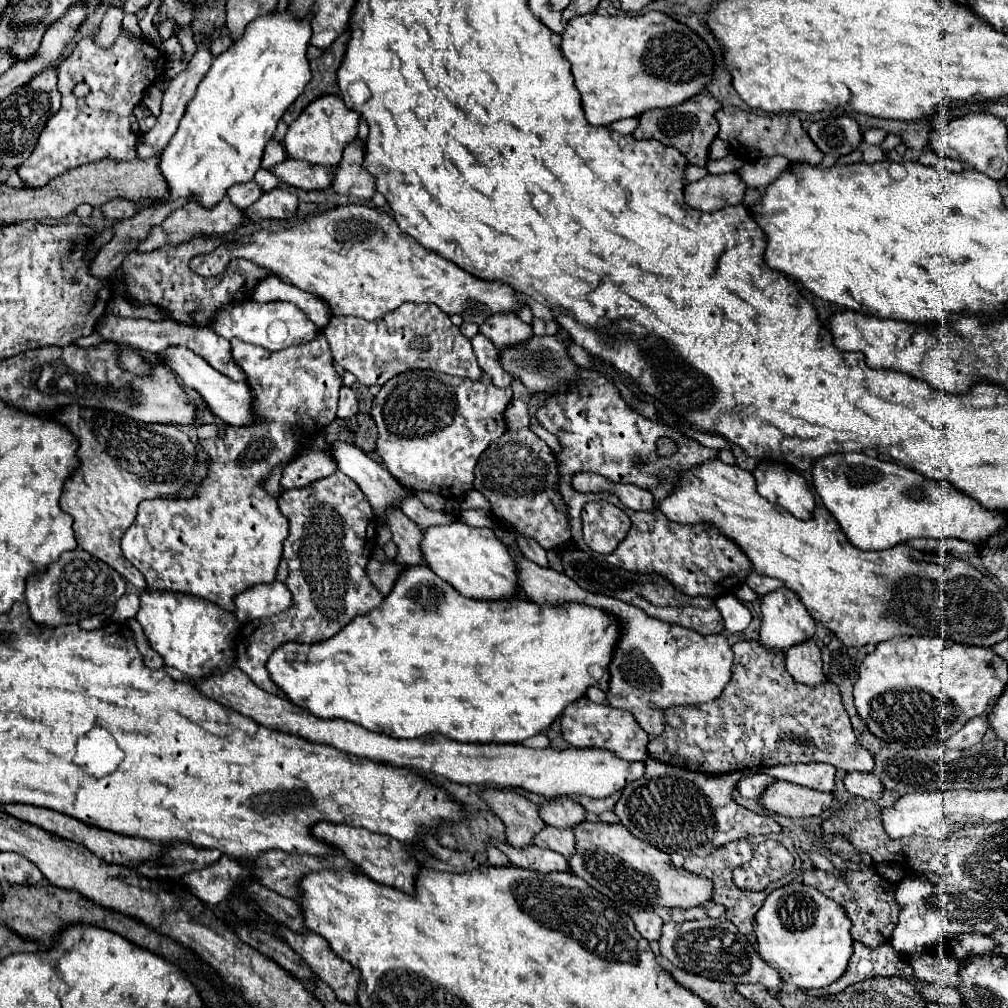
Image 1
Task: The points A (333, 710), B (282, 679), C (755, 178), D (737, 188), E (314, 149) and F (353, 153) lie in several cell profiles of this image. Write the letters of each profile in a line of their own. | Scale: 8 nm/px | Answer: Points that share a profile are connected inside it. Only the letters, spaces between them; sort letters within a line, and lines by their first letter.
A B
C
D
E
F

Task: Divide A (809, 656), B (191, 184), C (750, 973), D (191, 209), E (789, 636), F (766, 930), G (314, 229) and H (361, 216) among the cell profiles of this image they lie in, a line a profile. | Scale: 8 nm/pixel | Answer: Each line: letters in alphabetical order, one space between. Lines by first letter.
A
B
C
D
E
F
G H

